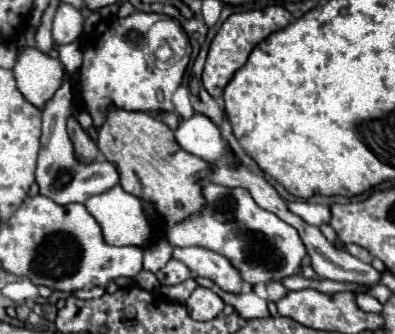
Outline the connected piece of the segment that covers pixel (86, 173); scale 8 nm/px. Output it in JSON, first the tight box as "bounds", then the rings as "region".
{"bounds":[35,74,119,206],"region":[[[65,74],[63,86],[59,88],[59,92],[55,92],[55,96],[43,108],[43,136],[41,136],[41,150],[39,150],[35,180],[39,184],[39,194],[51,198],[61,206],[67,206],[73,202],[83,204],[89,196],[101,194],[119,182],[117,168],[111,162],[103,160],[93,164],[79,164],[79,160],[75,160],[66,128],[67,119],[74,112],[75,94],[72,78]]]}

